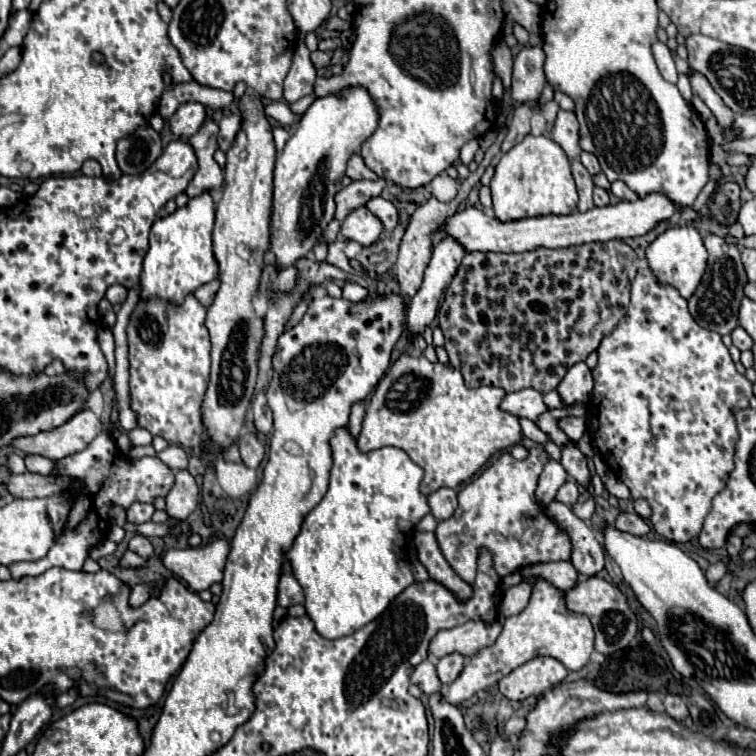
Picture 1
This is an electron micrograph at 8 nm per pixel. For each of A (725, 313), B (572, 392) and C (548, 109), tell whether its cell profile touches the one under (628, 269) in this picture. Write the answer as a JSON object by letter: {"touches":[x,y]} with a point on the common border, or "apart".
{"A":"apart","B":{"touches":[567,372]},"C":"apart"}

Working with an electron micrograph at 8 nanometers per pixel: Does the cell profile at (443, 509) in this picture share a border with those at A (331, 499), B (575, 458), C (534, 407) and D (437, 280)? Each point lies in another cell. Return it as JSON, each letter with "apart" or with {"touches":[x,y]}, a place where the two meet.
{"A":{"touches":[428,505]},"B":"apart","C":"apart","D":"apart"}

